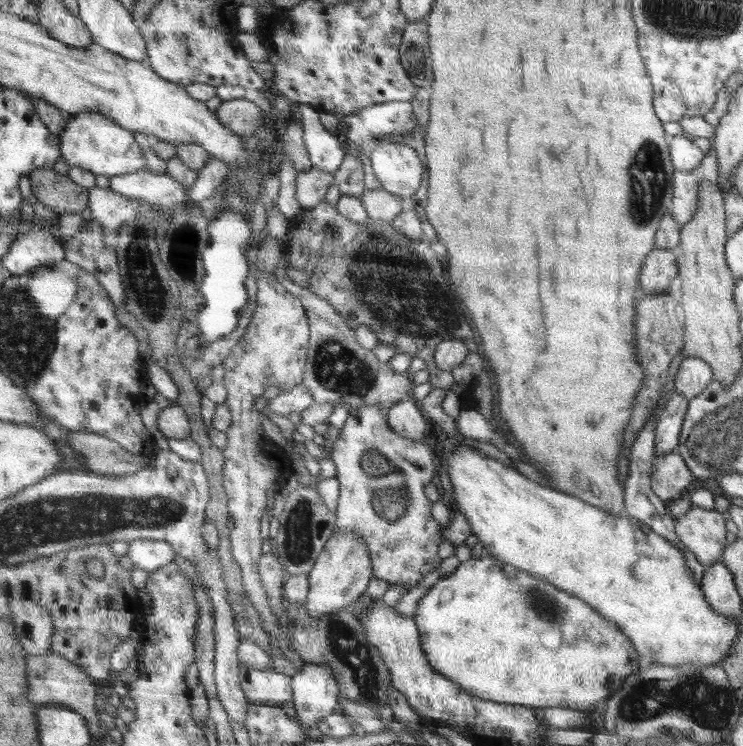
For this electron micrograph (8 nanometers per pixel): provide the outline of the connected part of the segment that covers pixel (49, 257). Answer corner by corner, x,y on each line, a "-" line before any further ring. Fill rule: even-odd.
34,232
22,234
2,261
12,275
20,276
51,268
62,260
66,260
66,243
52,232

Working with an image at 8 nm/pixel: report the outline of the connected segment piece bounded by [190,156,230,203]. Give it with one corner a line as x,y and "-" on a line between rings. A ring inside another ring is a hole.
212,156
206,166
199,172
199,179
194,187
190,189
190,201
202,202
212,198
212,194
218,190
218,186
224,182
224,178
228,176
228,165
222,162
220,158

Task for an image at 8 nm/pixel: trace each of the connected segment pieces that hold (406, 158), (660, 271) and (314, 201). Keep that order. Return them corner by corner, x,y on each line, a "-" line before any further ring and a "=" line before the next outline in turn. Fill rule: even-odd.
378,141
368,151
374,174
386,191
402,197
408,204
414,190
420,186
424,164
414,148
400,142
=
671,249
653,250
642,266
641,286
646,295
667,293
670,282
680,273
679,260
=
314,168
300,171
296,176
296,199
302,208
314,208
325,200
326,190
333,183
333,173

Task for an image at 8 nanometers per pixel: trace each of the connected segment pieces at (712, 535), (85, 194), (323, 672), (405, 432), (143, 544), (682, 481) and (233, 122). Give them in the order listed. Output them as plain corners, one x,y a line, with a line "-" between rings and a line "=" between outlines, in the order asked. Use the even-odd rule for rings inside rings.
692,505
688,512
676,519
675,530
682,542
696,560
704,567
710,566
723,556
726,546
724,518
716,509
708,510
=
53,168
34,170
30,175
32,192
58,215
82,213
90,206
90,189
=
305,663
291,676
291,685
291,704
294,704
298,725
302,725
302,729
318,726
318,721
337,711
341,692
332,668
=
404,398
392,405
386,412
386,418
390,429
400,437
409,439
425,440
428,426
426,426
426,415
418,409
416,400
=
132,540
128,554
137,568
149,573
183,559
183,556
174,549
174,545
165,540
=
676,450
665,456
654,457
651,471
652,490
662,501
678,499
680,492
692,482
692,472
=
245,97
233,102
223,101
217,108
216,114
223,126
233,129
246,138
250,138
252,132
264,124
262,109

